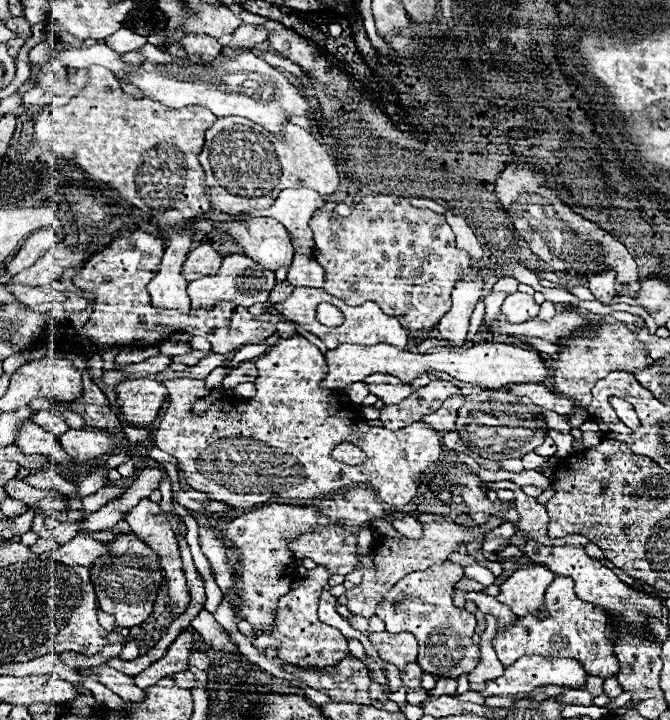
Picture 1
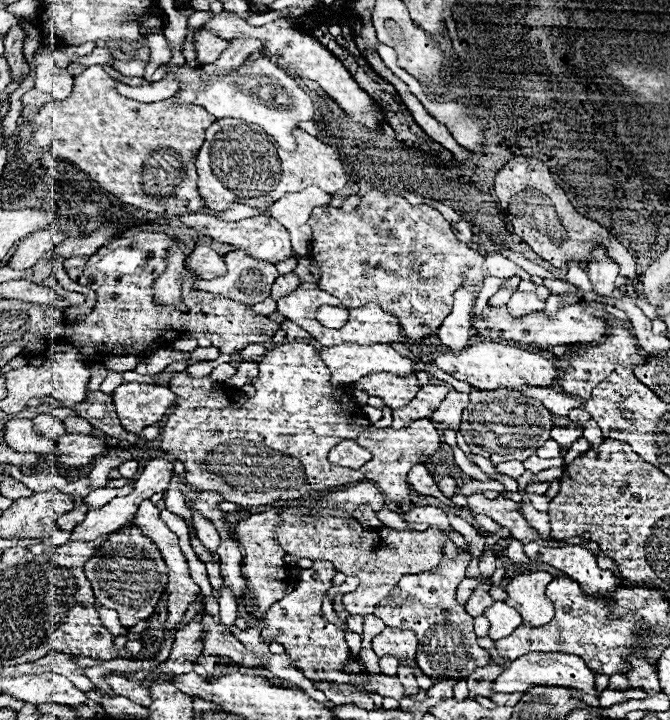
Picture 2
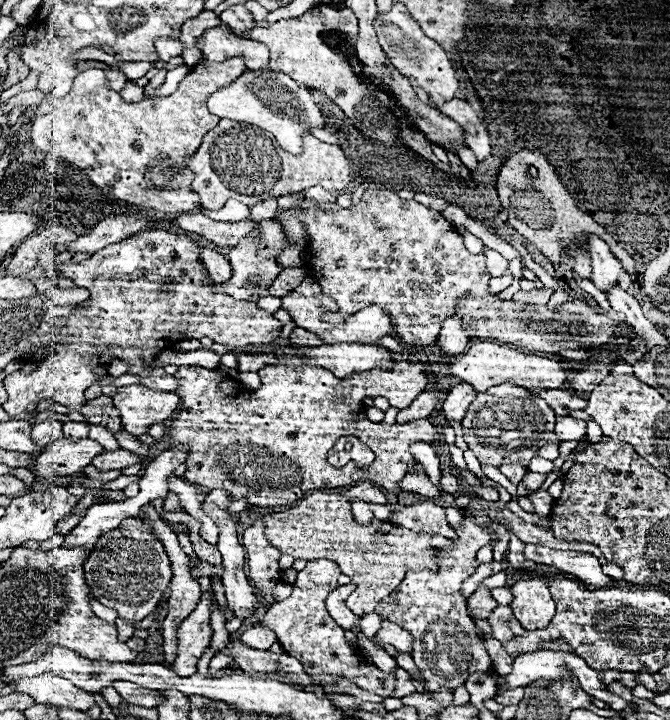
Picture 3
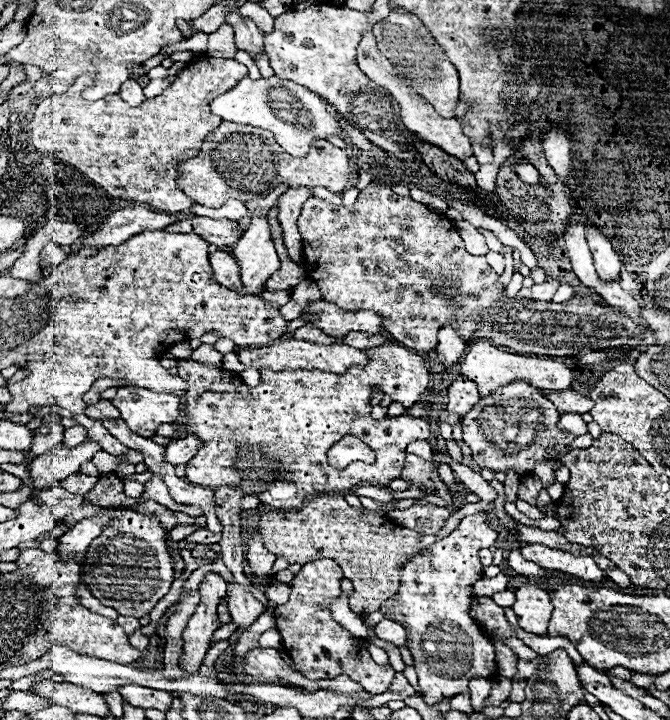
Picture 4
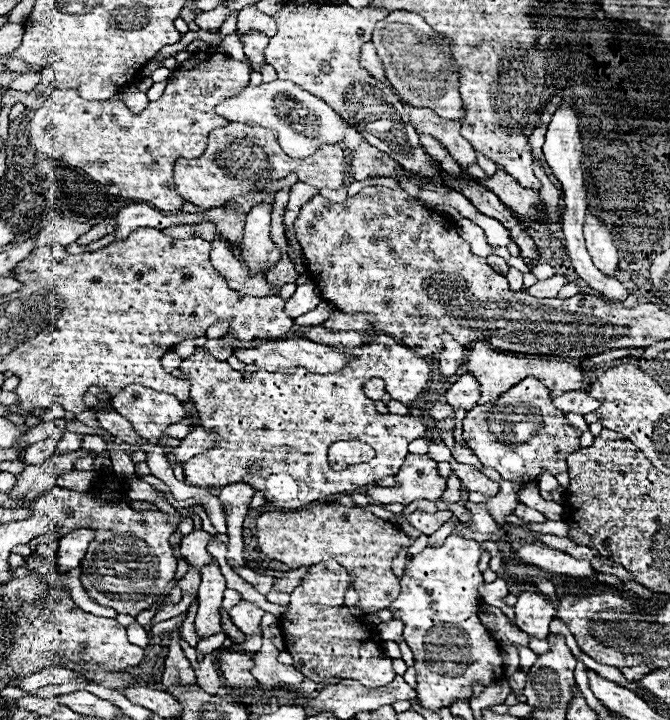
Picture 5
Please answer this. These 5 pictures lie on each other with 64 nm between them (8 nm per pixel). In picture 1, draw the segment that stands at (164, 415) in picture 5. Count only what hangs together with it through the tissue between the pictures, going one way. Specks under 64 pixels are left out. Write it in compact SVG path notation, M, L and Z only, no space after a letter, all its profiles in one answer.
M144 378L120 382L116 386L116 394L122 422L136 428L150 426L158 418L162 404L168 398L168 390L162 382Z

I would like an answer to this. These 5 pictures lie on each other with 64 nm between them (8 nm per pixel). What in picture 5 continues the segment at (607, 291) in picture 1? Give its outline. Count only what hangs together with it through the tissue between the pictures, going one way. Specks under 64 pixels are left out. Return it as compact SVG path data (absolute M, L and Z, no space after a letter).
M592 212L586 214L586 224L584 224L584 236L586 236L586 246L588 252L594 260L594 264L608 276L614 276L618 270L618 254L612 244L612 236L608 226L598 220Z

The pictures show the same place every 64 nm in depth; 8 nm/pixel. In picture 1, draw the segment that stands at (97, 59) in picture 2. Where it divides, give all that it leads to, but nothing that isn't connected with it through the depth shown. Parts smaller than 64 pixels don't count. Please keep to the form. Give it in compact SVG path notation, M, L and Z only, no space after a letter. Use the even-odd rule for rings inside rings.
M94 44L86 50L64 50L58 56L64 62L64 66L68 66L68 68L88 68L92 64L106 66L108 70L122 76L124 82L142 88L150 100L162 102L168 108L204 106L216 118L224 118L224 116L248 118L248 120L260 124L262 128L266 128L276 138L282 134L282 126L288 122L290 116L308 116L310 114L310 104L300 94L300 90L280 70L266 64L260 56L254 56L252 52L240 54L238 58L226 60L224 64L218 64L218 58L216 58L206 66L196 64L194 60L188 60L188 58L186 60L174 58L168 52L160 52L152 44L142 46L142 52L144 52L146 60L142 62L138 72L130 72L128 64L120 60L120 54L110 50L106 44ZM144 64L154 64L154 70L148 72L144 68Z

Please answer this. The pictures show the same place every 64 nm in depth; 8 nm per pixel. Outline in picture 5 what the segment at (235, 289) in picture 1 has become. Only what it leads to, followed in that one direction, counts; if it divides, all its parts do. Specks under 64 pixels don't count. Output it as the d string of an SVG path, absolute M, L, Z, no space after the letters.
M274 196L258 202L246 214L244 238L242 238L242 244L238 246L238 250L242 252L242 260L246 262L246 266L252 274L266 272L282 256L280 248L270 238L272 206L274 206Z

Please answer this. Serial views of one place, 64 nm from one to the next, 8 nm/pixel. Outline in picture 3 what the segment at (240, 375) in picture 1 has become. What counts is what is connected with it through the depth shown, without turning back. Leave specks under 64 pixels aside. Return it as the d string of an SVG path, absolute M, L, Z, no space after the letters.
M274 350L262 352L262 354L240 354L238 362L240 362L240 372L256 372L262 366L278 364L278 356L276 356Z

